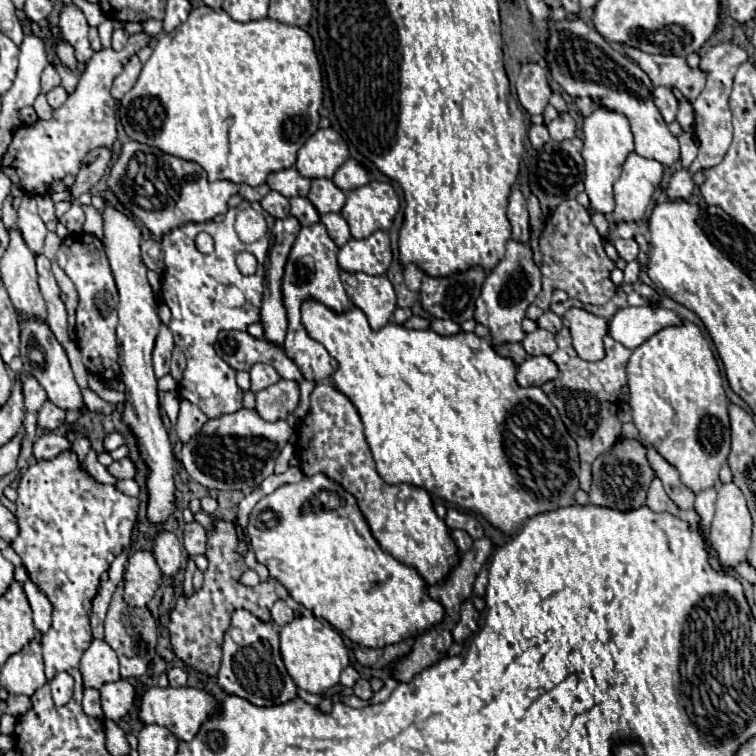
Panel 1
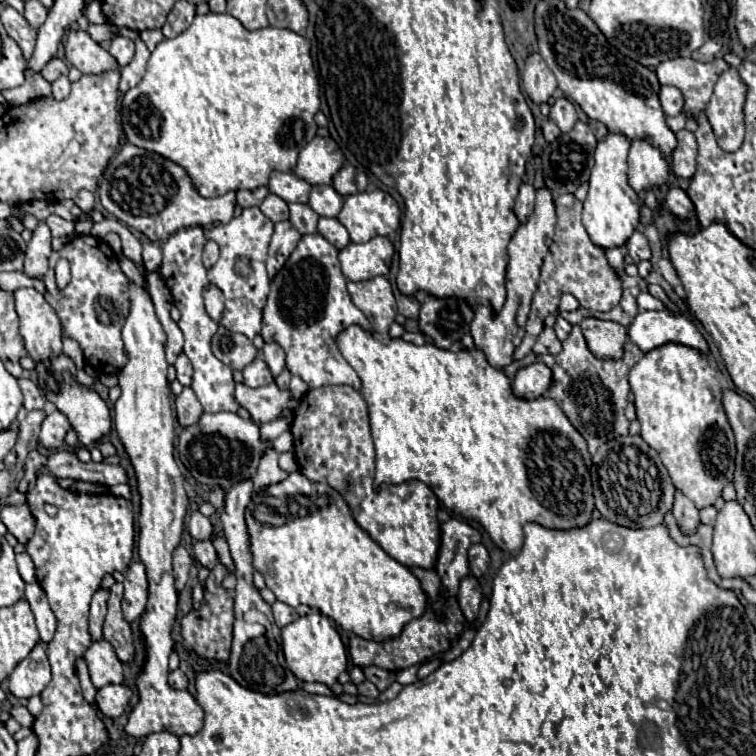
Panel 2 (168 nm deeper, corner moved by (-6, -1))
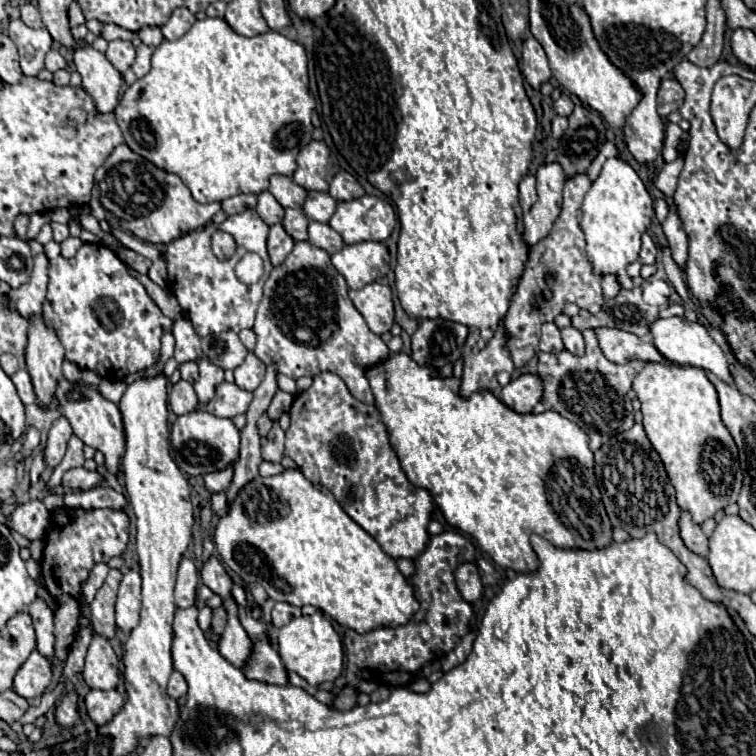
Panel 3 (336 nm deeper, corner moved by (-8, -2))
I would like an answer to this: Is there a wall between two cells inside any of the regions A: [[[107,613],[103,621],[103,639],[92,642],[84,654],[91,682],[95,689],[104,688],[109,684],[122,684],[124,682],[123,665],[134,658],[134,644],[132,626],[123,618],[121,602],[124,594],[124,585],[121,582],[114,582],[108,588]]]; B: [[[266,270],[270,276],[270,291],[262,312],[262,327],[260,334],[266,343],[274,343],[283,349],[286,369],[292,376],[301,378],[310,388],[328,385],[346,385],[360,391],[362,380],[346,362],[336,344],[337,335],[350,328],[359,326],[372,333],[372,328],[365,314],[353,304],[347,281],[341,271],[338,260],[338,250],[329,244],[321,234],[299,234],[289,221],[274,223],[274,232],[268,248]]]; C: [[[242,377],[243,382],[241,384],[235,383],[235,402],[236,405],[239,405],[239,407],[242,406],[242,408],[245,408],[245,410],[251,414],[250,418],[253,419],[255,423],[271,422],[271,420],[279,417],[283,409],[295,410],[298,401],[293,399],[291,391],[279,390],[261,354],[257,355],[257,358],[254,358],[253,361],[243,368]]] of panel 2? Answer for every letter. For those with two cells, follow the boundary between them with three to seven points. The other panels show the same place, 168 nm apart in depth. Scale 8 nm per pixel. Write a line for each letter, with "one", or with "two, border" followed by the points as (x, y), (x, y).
A: two, border (103, 639), (110, 644), (116, 656), (123, 663)
B: two, border (302, 235), (287, 258), (271, 280)
C: two, border (273, 380), (258, 387), (249, 387), (241, 383)

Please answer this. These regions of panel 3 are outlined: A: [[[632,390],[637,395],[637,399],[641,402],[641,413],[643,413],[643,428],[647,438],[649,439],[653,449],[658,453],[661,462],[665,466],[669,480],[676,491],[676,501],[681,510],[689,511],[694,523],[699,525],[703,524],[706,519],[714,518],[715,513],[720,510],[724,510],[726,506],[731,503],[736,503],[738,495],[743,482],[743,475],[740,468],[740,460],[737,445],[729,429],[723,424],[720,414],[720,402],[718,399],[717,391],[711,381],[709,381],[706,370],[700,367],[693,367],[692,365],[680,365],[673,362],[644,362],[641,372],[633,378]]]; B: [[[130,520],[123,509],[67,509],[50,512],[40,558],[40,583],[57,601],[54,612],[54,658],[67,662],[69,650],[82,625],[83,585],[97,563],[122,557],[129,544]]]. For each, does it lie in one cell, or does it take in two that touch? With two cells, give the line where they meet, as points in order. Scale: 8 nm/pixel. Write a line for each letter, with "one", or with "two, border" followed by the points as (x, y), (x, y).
A: one
B: one

